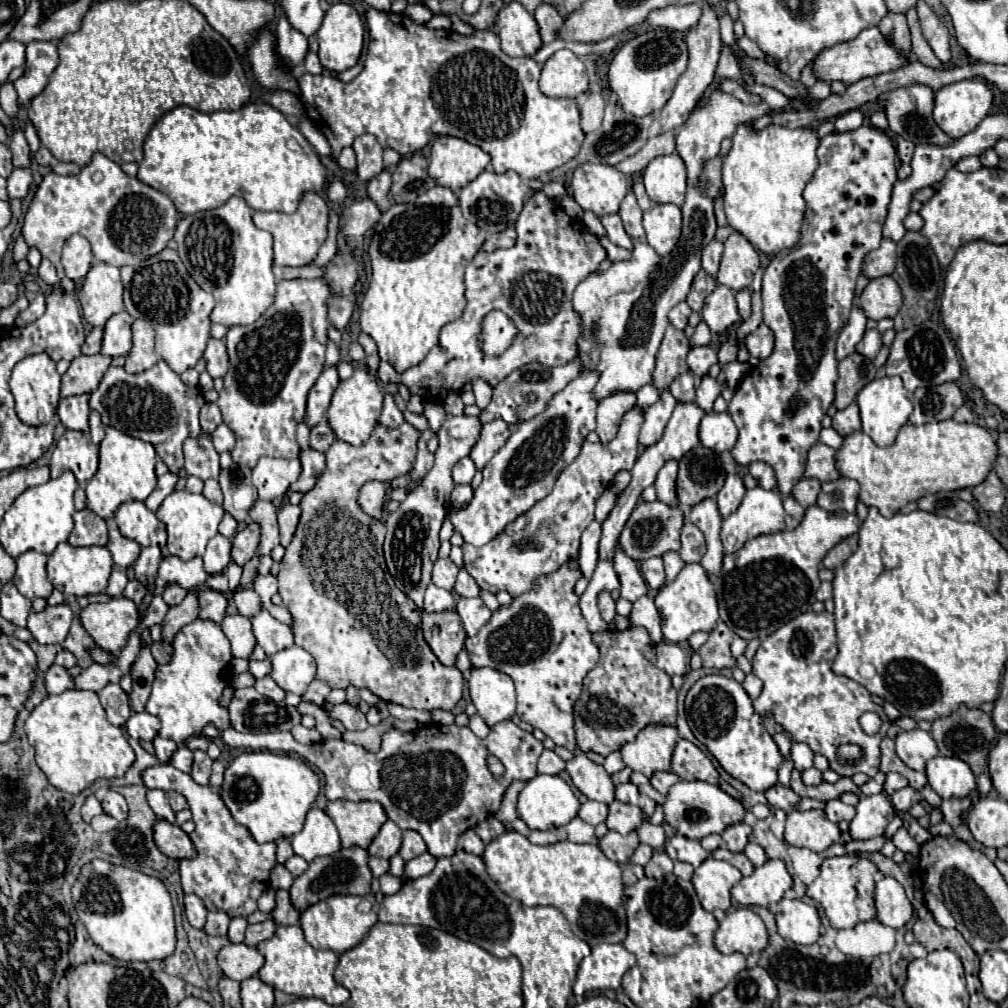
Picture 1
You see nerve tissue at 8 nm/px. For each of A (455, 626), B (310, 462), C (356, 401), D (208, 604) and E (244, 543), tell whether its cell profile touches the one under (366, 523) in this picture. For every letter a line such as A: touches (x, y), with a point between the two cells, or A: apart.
A: touches (428, 644)
B: touches (319, 476)
C: touches (357, 445)
D: apart
E: apart

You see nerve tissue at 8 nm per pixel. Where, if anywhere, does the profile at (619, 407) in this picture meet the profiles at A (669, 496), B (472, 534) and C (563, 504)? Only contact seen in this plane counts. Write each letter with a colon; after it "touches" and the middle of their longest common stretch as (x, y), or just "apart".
A: apart
B: touches (595, 415)
C: touches (618, 426)

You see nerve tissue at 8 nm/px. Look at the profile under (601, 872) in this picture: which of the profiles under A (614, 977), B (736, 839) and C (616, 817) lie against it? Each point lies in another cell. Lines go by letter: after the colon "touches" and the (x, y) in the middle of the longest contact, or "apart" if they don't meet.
A: touches (606, 942)
B: apart
C: apart

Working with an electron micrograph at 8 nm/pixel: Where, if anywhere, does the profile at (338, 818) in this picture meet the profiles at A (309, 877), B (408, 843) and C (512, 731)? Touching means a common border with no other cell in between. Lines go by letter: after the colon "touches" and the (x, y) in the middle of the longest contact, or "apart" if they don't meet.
A: touches (355, 845)
B: apart
C: touches (363, 800)

